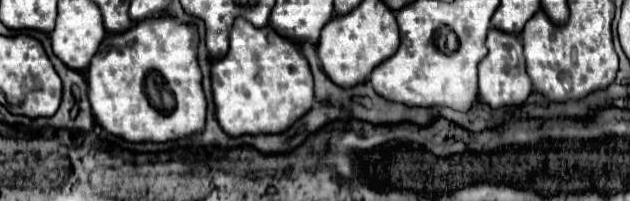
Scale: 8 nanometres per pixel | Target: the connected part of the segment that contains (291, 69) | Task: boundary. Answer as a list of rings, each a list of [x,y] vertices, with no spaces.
[[[238,17],[230,31],[230,51],[211,69],[216,119],[232,135],[282,133],[298,121],[314,103],[312,73],[300,49],[289,39],[280,37],[270,25],[254,27]]]

